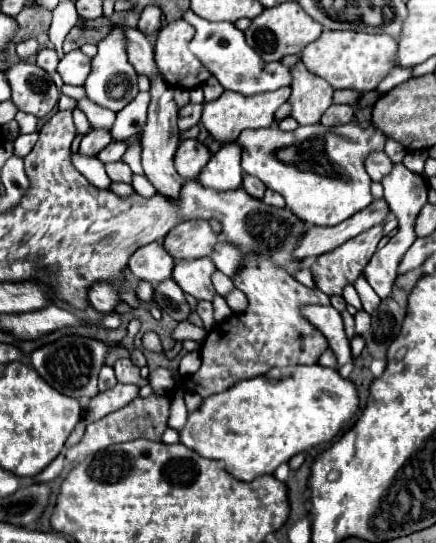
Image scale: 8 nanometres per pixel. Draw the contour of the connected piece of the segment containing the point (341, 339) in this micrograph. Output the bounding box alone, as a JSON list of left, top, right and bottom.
[303,305,353,365]

